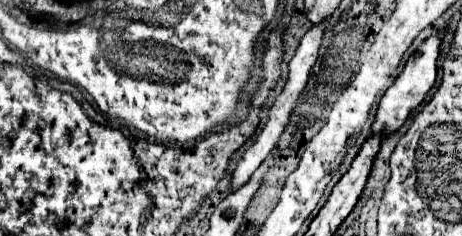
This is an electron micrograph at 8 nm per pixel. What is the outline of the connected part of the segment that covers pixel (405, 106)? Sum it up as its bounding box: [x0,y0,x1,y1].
[372,30,444,134]

